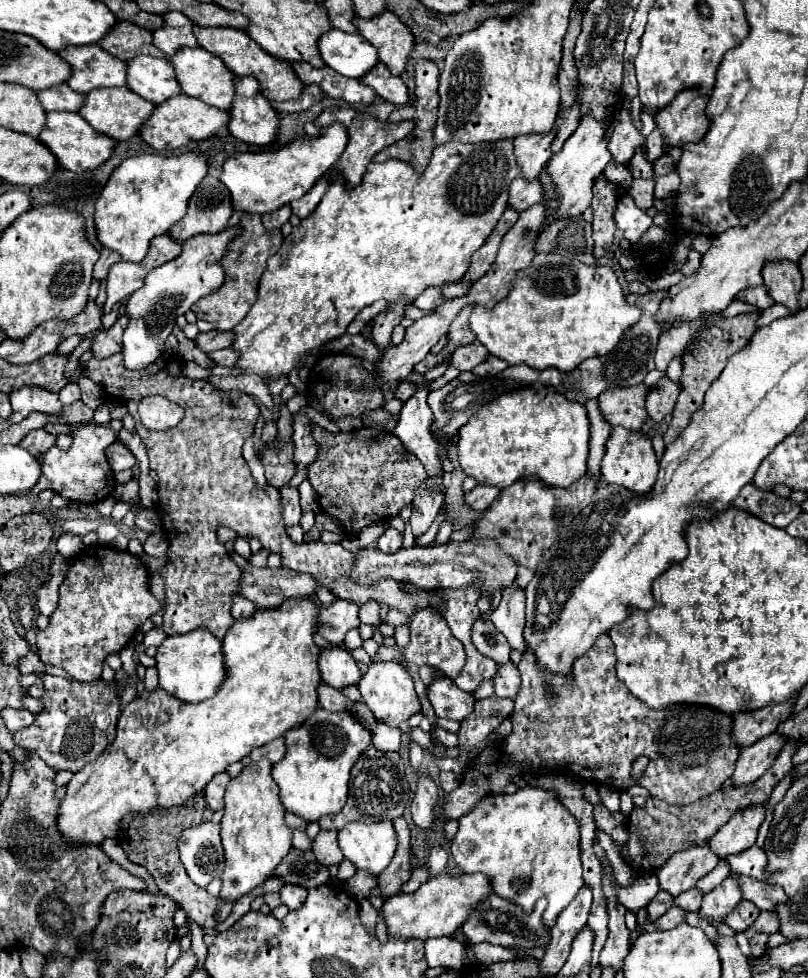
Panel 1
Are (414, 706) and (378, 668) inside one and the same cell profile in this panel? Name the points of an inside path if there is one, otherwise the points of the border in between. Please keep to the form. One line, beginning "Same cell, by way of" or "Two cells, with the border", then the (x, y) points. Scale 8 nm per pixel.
Same cell, by way of (407, 697)

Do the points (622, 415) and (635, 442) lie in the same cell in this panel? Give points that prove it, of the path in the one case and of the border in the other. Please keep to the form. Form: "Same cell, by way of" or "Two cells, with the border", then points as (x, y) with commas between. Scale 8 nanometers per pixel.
Two cells, with the border (611, 429), (622, 427), (631, 430), (632, 432), (641, 432)

